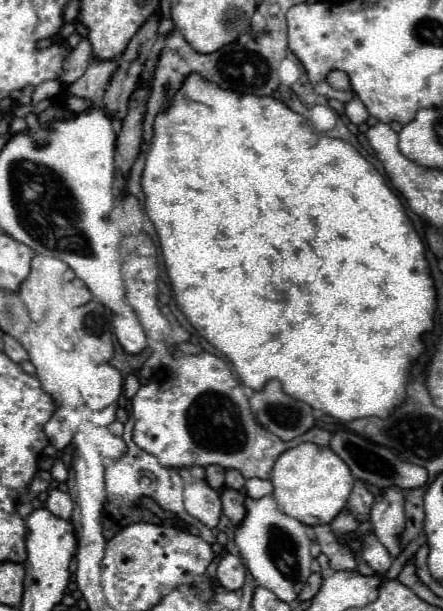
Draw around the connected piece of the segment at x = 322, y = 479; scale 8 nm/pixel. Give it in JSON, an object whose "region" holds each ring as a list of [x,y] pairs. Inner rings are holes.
{"region":[[[303,442],[291,450],[285,450],[273,466],[271,482],[271,496],[275,498],[277,508],[307,526],[329,524],[345,508],[353,488],[353,476],[347,464],[343,464],[343,460],[339,460],[331,448],[323,448],[311,442]]]}

